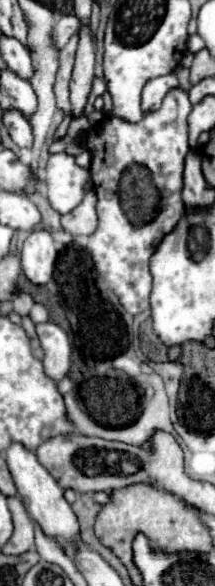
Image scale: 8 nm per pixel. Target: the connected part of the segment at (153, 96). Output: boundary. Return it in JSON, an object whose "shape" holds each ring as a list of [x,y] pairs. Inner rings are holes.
{"shape":[[[175,71],[163,77],[155,77],[151,79],[145,87],[143,87],[143,97],[141,97],[141,109],[143,113],[155,111],[161,105],[161,99],[167,95],[167,91],[171,91],[173,87],[177,87],[177,75]]]}

